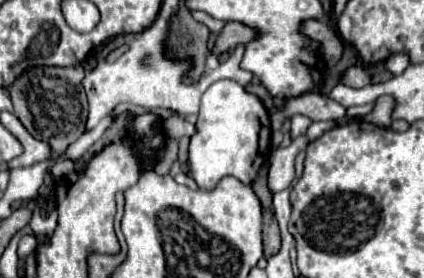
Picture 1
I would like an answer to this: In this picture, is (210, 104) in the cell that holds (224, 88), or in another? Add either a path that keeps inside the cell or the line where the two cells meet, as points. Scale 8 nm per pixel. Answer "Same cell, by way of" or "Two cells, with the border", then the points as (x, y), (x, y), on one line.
Same cell, by way of (214, 94)

